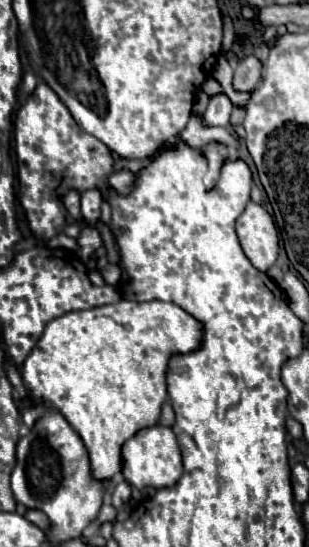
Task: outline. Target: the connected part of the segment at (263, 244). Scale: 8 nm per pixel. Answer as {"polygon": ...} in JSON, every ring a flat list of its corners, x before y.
{"polygon":[[248,203,236,221,236,233,244,255,258,271,268,271,278,257,278,233,270,213,256,203]]}

